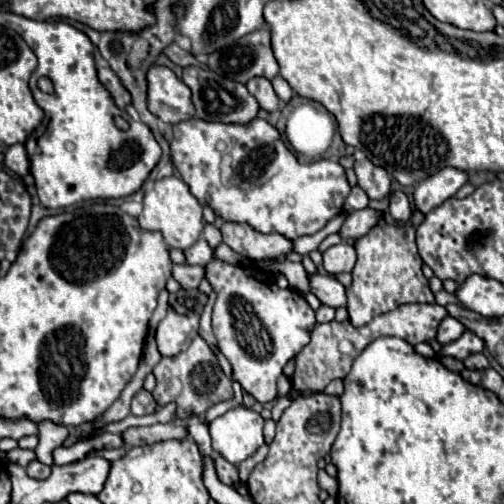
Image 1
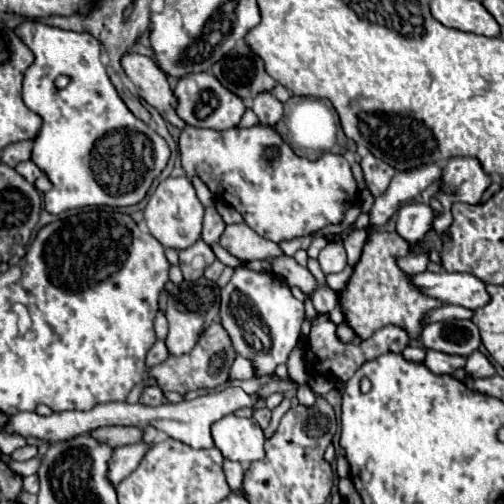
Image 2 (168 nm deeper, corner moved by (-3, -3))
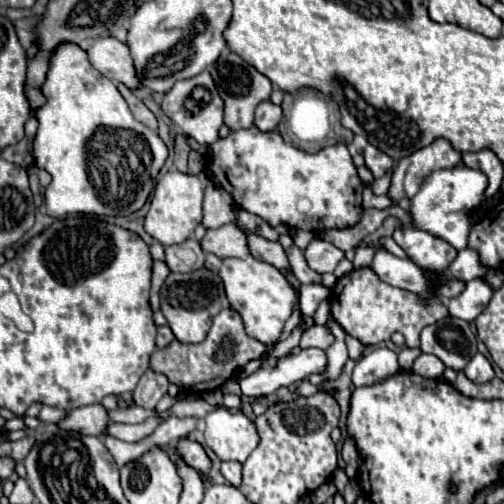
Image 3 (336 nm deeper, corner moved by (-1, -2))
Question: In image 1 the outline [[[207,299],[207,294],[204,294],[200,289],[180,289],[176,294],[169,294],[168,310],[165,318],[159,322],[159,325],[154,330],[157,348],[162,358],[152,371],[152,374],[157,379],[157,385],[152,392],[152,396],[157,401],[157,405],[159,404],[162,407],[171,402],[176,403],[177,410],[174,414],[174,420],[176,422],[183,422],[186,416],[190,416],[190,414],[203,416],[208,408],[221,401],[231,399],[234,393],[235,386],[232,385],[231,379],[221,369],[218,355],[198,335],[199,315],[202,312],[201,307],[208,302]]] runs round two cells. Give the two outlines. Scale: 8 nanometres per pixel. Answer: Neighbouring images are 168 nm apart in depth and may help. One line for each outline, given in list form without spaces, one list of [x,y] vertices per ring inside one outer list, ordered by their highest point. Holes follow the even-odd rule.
[[[180,289],[176,294],[168,295],[165,318],[154,330],[161,357],[179,354],[198,336],[199,315],[207,299],[207,294],[200,289]]]
[[[200,335],[195,336],[191,344],[179,354],[162,357],[153,368],[152,374],[157,379],[157,385],[152,392],[154,400],[162,407],[175,402],[177,410],[174,420],[176,422],[183,422],[190,414],[203,416],[211,406],[231,399],[235,389],[231,379],[221,369],[218,355]]]

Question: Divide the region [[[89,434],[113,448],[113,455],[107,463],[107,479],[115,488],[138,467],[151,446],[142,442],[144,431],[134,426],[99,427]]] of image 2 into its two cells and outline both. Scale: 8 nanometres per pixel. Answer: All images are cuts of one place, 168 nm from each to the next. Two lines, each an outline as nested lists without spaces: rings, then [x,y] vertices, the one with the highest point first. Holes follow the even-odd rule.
[[[112,425],[99,427],[89,433],[92,437],[107,443],[110,447],[122,447],[134,445],[142,441],[144,431],[134,426]]]
[[[141,441],[134,445],[113,448],[113,455],[107,463],[107,479],[113,487],[116,488],[122,479],[130,475],[135,467],[138,467],[150,446],[151,444]]]

